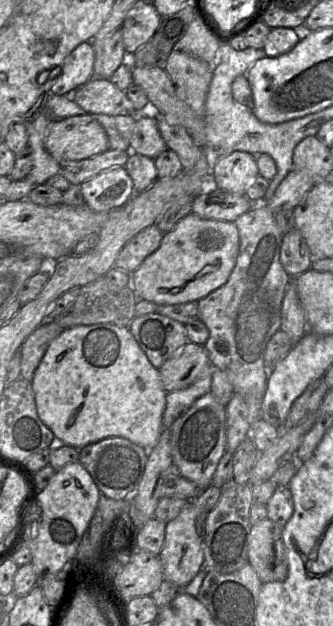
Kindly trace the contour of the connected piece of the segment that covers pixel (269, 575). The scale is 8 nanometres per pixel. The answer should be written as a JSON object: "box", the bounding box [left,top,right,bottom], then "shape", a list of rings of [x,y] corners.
{"box":[248,518,288,584],"shape":[[[268,518],[251,526],[248,562],[263,584],[287,578],[288,562],[282,532],[283,527]]]}

